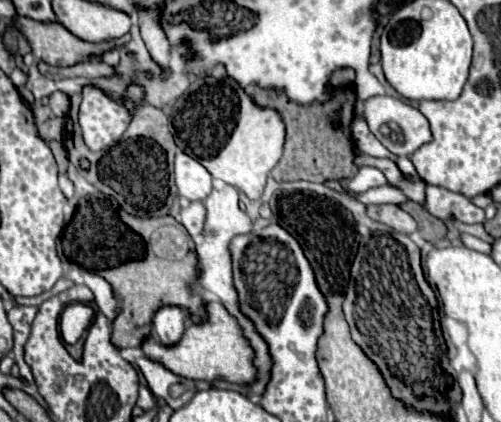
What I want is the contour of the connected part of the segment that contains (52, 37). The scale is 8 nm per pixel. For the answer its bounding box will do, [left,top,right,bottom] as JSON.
[16,17,128,67]

